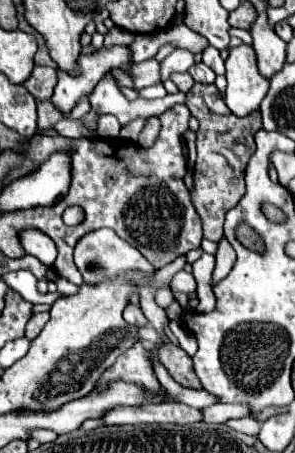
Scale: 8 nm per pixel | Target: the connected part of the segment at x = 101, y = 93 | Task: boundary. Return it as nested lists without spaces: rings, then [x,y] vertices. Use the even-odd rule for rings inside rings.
[[[107,74],[91,92],[89,96],[89,104],[91,110],[81,118],[83,126],[89,130],[97,128],[97,120],[103,114],[113,114],[117,116],[117,120],[121,122],[122,126],[127,126],[131,120],[135,118],[153,118],[153,116],[161,116],[165,110],[169,110],[175,104],[183,104],[185,102],[185,94],[177,92],[177,94],[167,94],[161,100],[127,100],[117,84],[113,82],[111,74]]]

